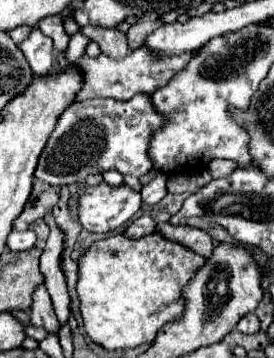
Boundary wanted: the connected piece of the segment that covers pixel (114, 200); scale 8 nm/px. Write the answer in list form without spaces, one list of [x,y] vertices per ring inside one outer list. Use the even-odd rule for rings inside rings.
[[[107,182],[97,186],[79,184],[79,190],[79,224],[91,234],[107,234],[125,226],[143,206],[141,194],[127,184],[117,188]]]

